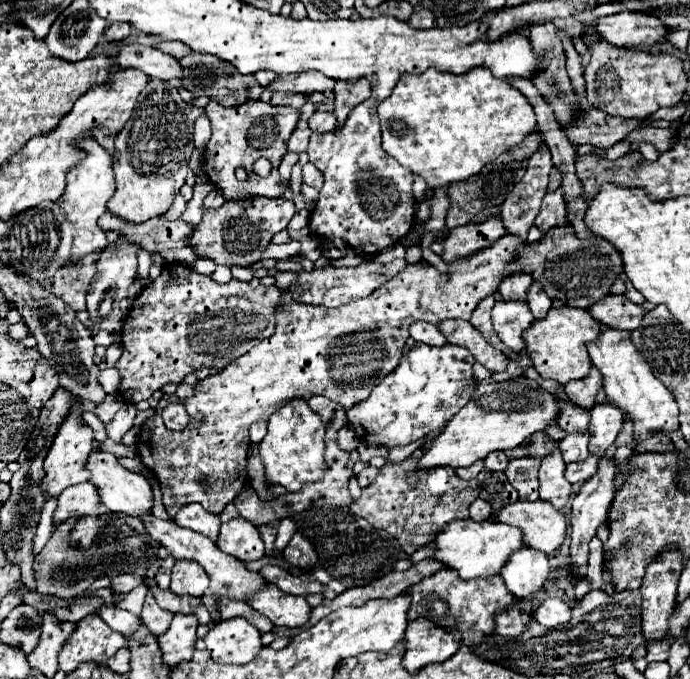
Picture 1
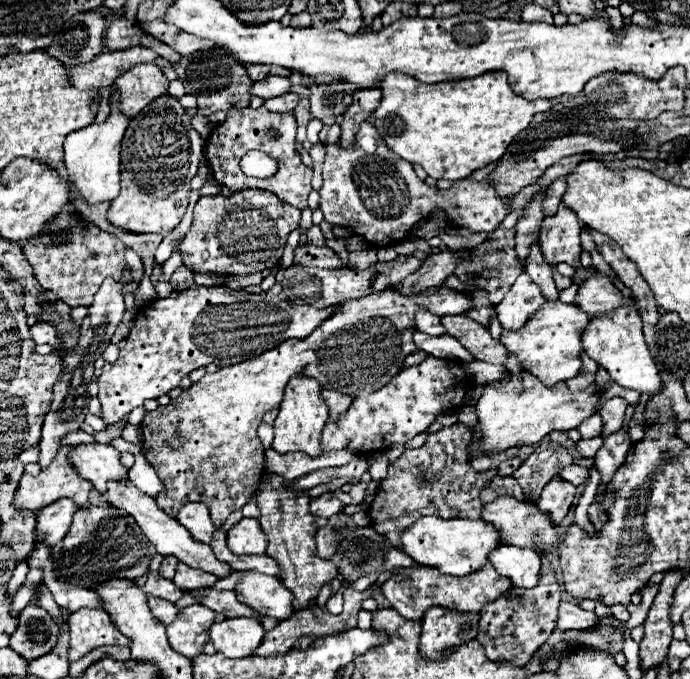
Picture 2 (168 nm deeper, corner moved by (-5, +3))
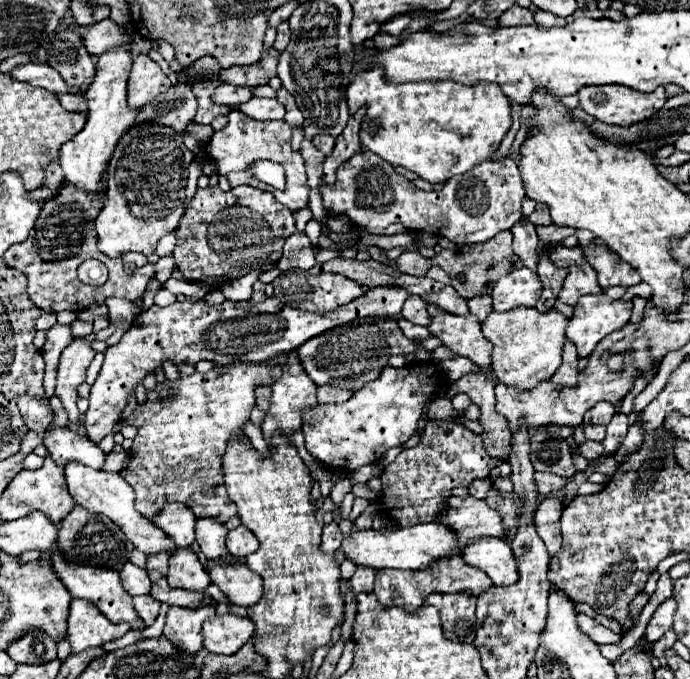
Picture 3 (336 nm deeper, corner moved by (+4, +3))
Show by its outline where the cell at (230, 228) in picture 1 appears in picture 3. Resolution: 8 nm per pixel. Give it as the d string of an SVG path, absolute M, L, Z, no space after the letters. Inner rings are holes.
M235 186L231 188L229 192L221 192L219 188L205 188L205 190L197 190L191 204L185 208L185 214L181 218L181 224L179 224L179 230L177 230L177 246L173 250L173 258L175 258L175 266L181 270L183 278L185 280L191 280L191 282L203 282L203 284L209 284L209 286L215 286L223 280L233 280L233 278L241 278L253 270L265 270L269 264L277 262L281 258L281 252L283 252L283 244L285 240L295 232L295 218L291 214L291 210L287 206L283 206L281 202L277 202L271 192L265 192L265 190L259 190L259 188L253 188L253 186Z

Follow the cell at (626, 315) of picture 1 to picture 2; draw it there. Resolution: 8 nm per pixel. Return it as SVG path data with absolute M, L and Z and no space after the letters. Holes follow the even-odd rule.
M594 272L594 276L586 280L586 284L578 286L574 304L580 310L584 310L588 316L596 316L596 314L612 312L624 304L634 304L634 300L626 300L606 274Z

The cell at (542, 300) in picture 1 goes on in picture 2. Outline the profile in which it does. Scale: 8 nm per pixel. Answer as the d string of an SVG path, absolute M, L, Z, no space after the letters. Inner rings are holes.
M534 242L530 246L530 254L528 254L528 262L524 264L524 272L528 276L532 276L532 280L536 280L536 284L542 288L542 294L548 302L558 300L558 290L556 290L556 284L552 278L552 270L544 260L538 242Z

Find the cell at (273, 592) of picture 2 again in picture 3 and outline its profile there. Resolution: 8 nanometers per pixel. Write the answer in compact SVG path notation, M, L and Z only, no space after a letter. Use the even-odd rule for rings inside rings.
M209 562L209 576L211 582L217 584L231 604L249 608L257 604L263 596L263 580L259 574L251 572L245 562L239 564L211 564Z

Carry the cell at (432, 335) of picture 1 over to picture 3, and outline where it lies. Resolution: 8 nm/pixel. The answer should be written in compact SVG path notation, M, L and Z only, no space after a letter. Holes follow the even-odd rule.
M409 296L405 300L401 316L407 318L409 322L413 322L413 324L419 324L419 326L429 326L431 324L431 316L427 314L427 304L419 296Z

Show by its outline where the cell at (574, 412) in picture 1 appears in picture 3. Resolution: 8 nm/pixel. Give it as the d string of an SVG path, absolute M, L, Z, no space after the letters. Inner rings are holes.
M585 424L585 426L583 426L583 432L585 432L585 438L587 438L587 440L597 440L597 442L601 442L603 436L605 436L605 426Z

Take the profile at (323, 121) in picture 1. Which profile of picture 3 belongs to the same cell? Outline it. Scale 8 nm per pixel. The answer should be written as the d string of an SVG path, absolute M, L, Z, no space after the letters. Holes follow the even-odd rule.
M321 134L321 136L315 136L313 138L313 144L323 152L323 154L329 154L335 146L335 138L333 136L327 136L327 134Z

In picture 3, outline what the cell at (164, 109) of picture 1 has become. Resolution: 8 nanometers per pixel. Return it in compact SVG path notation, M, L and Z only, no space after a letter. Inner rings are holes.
M157 122L131 126L121 136L107 168L109 200L95 220L99 250L107 256L135 250L143 252L149 262L157 262L159 256L153 256L153 252L159 238L179 226L191 162L191 150L183 144L183 136L171 126Z

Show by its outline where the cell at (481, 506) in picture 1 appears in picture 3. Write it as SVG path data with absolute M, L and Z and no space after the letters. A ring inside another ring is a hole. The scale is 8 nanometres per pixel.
M487 478L485 480L473 480L469 486L469 494L475 498L485 498L489 486L491 486L491 480L487 480Z

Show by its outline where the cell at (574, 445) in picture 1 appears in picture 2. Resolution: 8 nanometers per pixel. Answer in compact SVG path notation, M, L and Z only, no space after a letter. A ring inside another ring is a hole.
M598 436L598 438L590 438L590 440L580 440L580 442L576 444L576 450L578 450L584 458L594 458L602 444L604 444L604 440L602 440L600 436Z

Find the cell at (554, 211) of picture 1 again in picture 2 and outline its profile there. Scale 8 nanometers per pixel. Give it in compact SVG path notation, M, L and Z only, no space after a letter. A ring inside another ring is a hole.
M560 204L556 216L544 218L538 242L550 266L558 266L560 262L570 266L580 264L580 224L576 214L564 204Z

